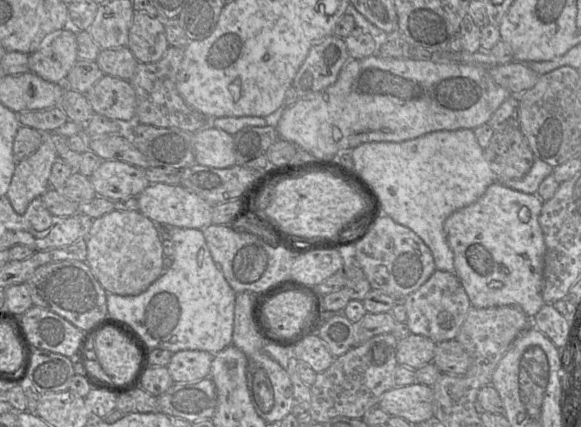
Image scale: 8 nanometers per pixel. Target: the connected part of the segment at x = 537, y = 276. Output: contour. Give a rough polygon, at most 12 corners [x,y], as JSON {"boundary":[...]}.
{"boundary":[[493,183],[445,220],[472,307],[544,306],[536,194]]}

